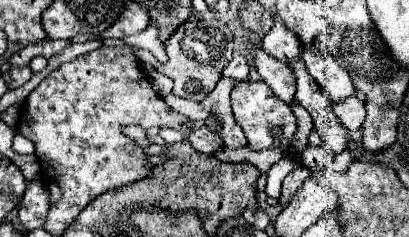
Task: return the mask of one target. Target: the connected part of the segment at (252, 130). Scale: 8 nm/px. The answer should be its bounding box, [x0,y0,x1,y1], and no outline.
[231,82,297,150]

